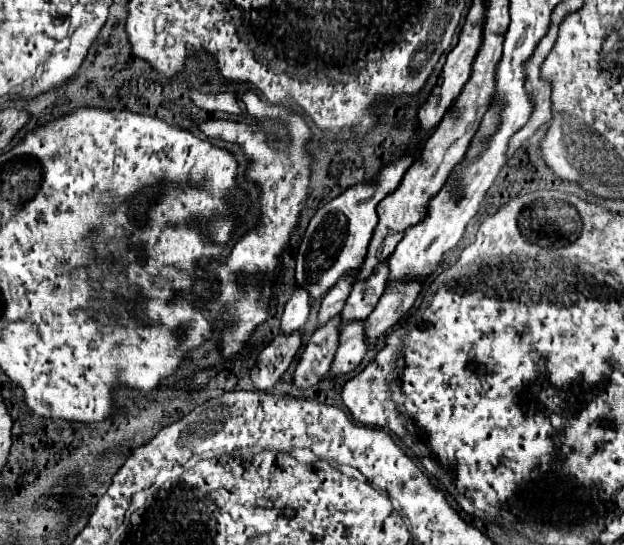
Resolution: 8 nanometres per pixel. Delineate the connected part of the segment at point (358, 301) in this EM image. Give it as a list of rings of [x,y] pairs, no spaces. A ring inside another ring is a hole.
[[[382,263],[368,281],[360,281],[360,283],[356,281],[352,285],[352,293],[340,313],[342,325],[356,319],[364,321],[374,311],[380,295],[384,293],[386,279],[388,279],[388,263]]]

